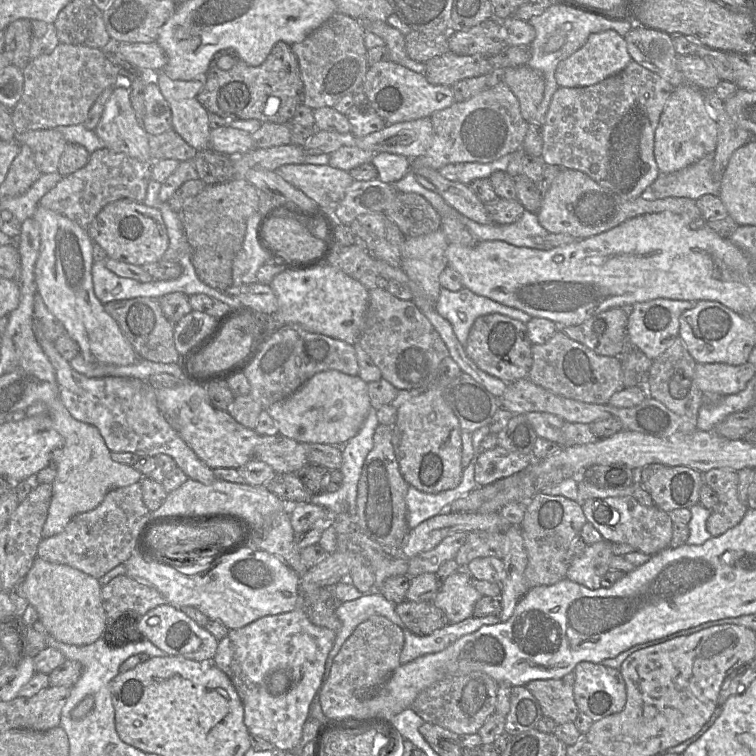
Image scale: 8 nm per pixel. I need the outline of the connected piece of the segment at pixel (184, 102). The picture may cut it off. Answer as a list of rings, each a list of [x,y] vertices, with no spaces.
[[[159,70],[157,85],[171,109],[173,130],[196,151],[210,149],[208,111],[197,100],[202,81],[172,80]]]

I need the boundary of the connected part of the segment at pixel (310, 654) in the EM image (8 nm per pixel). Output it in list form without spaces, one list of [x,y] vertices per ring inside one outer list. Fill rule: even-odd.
[[[298,607],[291,612],[283,614],[265,616],[242,628],[228,631],[227,635],[218,642],[218,647],[213,657],[213,663],[228,676],[233,686],[235,687],[243,704],[243,721],[249,733],[263,738],[264,740],[272,743],[275,748],[282,751],[291,751],[299,744],[299,741],[302,737],[303,726],[309,718],[310,704],[323,684],[326,660],[329,652],[334,646],[335,639],[336,632],[313,624],[309,620],[303,607]]]

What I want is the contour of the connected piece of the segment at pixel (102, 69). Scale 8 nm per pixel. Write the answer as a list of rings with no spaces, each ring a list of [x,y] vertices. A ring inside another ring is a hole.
[[[59,43],[52,53],[30,60],[22,73],[23,93],[19,102],[11,110],[12,122],[17,134],[82,124],[100,94],[109,87],[115,87],[118,77],[117,67],[106,58],[102,49],[62,43]]]

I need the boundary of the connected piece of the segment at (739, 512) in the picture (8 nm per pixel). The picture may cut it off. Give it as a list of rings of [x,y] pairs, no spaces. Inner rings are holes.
[[[713,468],[702,473],[702,478],[703,483],[718,496],[718,502],[707,519],[706,528],[712,536],[719,536],[736,526],[749,507],[739,499],[737,471]]]

